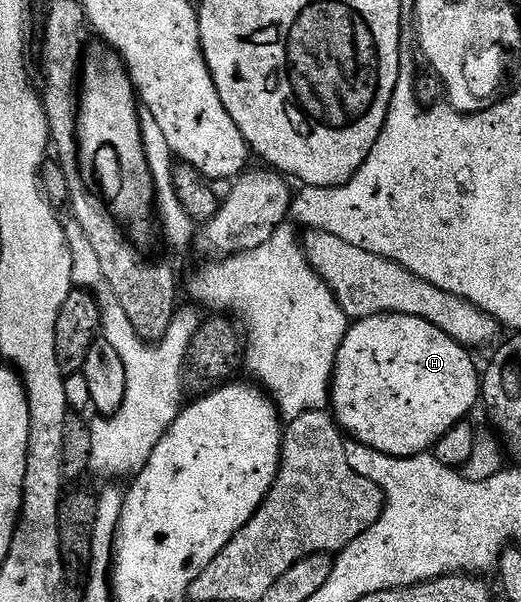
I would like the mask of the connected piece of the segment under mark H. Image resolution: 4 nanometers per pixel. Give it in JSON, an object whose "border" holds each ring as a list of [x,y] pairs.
{"border":[[[370,315],[349,325],[332,373],[330,410],[349,439],[395,458],[426,454],[481,401],[482,374],[469,351],[425,318]]]}

